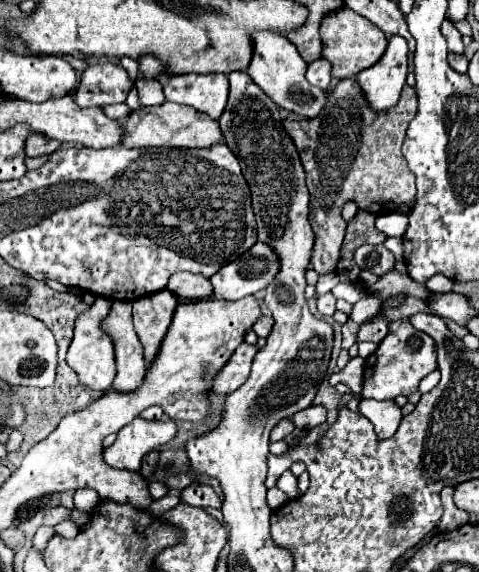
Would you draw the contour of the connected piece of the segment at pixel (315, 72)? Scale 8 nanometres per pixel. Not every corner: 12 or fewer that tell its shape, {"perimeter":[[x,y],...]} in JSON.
{"perimeter":[[317,59],[307,69],[307,81],[327,91],[331,63]]}

